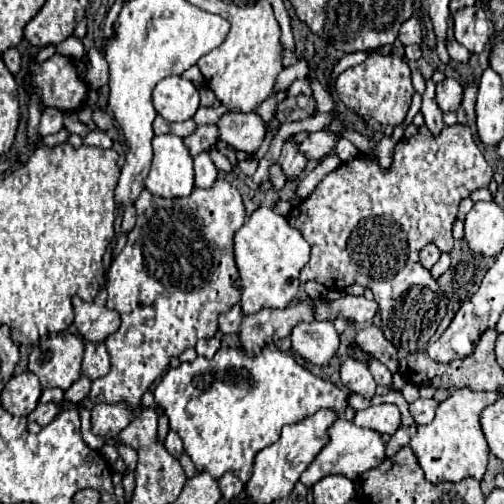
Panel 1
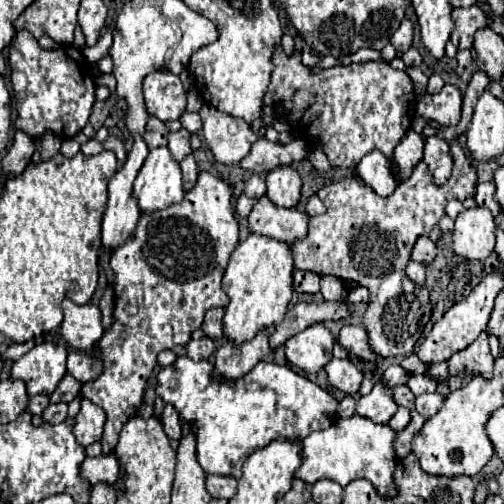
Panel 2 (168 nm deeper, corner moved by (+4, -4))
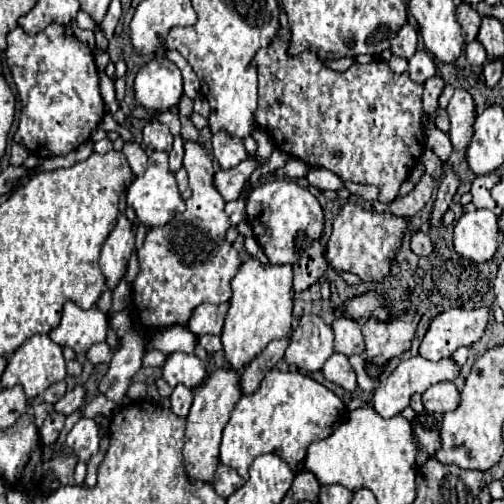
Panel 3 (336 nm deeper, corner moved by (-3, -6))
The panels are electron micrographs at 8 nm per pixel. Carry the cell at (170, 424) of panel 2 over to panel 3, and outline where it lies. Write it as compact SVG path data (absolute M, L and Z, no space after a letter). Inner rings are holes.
M177 385L169 399L171 399L171 409L175 411L175 415L185 417L191 409L191 403L193 403L193 391L185 385Z

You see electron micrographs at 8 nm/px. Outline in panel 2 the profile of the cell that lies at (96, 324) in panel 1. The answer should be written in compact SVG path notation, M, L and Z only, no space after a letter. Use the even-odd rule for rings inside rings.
M64 299L62 311L64 311L64 321L60 325L62 337L74 349L80 349L80 351L94 347L94 343L104 333L102 313L100 313L98 305L94 305L94 303L76 305L70 299Z

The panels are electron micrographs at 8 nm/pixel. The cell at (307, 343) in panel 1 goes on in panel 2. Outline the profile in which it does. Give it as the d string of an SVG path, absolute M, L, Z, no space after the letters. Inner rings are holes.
M310 325L284 343L286 359L304 373L316 373L332 359L334 335L322 325Z

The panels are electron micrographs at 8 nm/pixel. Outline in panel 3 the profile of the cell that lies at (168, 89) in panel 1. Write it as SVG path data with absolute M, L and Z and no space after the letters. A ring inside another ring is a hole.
M153 57L135 75L135 99L151 111L167 111L183 95L181 71L167 57Z

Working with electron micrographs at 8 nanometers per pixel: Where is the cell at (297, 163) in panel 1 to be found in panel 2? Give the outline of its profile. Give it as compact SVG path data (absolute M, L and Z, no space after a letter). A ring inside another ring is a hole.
M284 165L266 175L266 195L280 207L294 207L300 199L302 179L292 165Z

